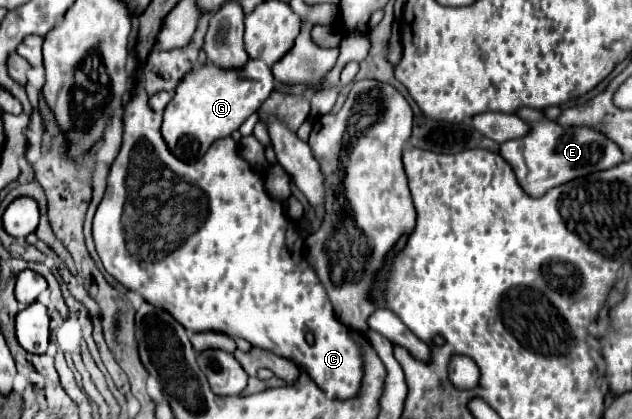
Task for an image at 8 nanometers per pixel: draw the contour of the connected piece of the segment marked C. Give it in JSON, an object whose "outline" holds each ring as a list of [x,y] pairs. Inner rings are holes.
{"outline":[[[132,72],[132,96],[124,106],[120,152],[110,168],[108,188],[92,224],[96,250],[106,272],[124,288],[138,292],[148,304],[172,314],[190,334],[220,332],[244,338],[256,348],[292,360],[330,398],[356,398],[364,378],[362,346],[334,318],[328,294],[304,258],[304,240],[282,202],[268,194],[264,172],[254,170],[240,156],[232,138],[216,140],[200,162],[180,162],[166,150],[160,134],[162,118],[156,118],[148,106],[148,94],[140,84],[138,74]],[[306,332],[314,332],[314,344],[304,340]]]}

